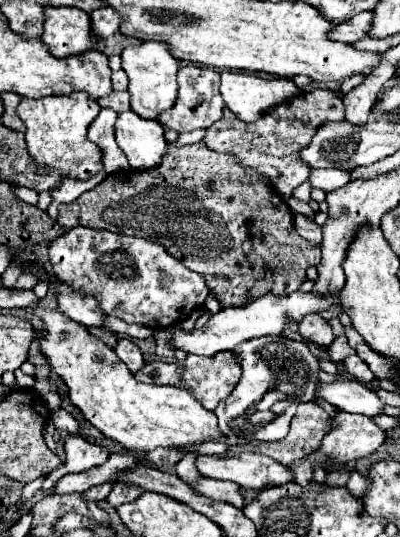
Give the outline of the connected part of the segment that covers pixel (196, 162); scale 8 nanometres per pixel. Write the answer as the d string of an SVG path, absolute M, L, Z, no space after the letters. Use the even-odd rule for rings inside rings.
M202 141L182 147L168 145L162 163L154 169L128 169L110 173L102 183L82 193L72 203L62 203L58 211L58 221L66 229L72 229L74 225L86 225L92 229L106 229L164 245L172 257L180 259L188 269L206 277L210 291L214 291L222 307L244 305L250 301L246 293L250 291L250 285L262 275L262 265L274 265L274 269L278 269L278 273L274 273L274 289L270 291L292 293L306 281L306 269L310 265L318 265L320 261L320 245L314 245L296 233L294 215L284 197L274 191L272 183L268 183L258 171L238 163L234 155L218 153Z

